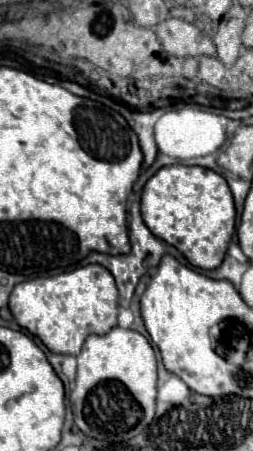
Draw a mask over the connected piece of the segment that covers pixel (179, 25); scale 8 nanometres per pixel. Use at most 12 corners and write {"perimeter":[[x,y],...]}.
{"perimeter":[[182,18],[156,24],[172,56],[214,54],[214,44]]}

